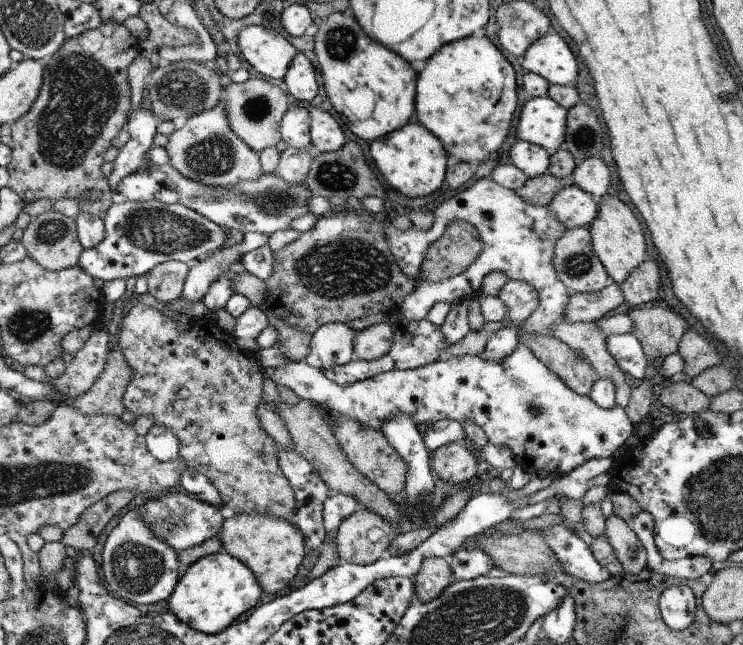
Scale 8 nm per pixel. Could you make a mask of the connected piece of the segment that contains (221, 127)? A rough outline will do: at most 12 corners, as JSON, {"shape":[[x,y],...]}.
{"shape":[[222,100],[169,135],[172,166],[204,186],[263,174]]}

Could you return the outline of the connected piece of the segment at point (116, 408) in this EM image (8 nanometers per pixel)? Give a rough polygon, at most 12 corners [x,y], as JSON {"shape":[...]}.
{"shape":[[112,349],[94,386],[71,403],[87,416],[121,417],[132,369]]}

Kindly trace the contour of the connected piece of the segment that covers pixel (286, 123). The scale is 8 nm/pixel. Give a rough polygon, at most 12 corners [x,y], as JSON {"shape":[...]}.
{"shape":[[310,107],[287,110],[280,123],[288,147],[311,150]]}

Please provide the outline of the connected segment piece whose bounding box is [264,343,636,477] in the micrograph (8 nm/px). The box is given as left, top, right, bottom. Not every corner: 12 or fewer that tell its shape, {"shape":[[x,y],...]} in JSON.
{"shape":[[532,350],[451,356],[340,386],[306,361],[276,386],[368,428],[473,422],[555,477],[636,434]]}

